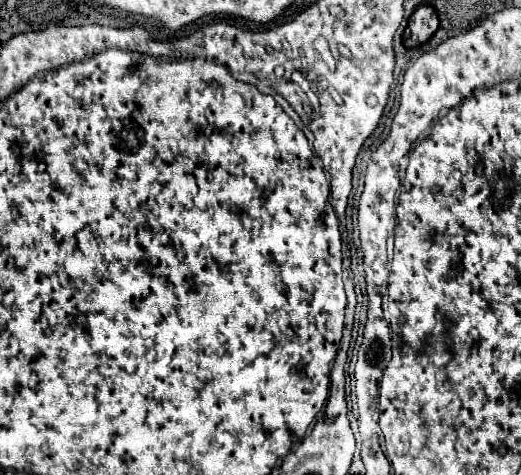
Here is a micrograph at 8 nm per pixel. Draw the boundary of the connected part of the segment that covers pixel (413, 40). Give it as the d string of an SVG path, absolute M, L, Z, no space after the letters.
M417 6L409 18L409 24L403 32L403 44L407 48L419 46L423 42L427 42L439 28L439 16L435 12L433 6Z

